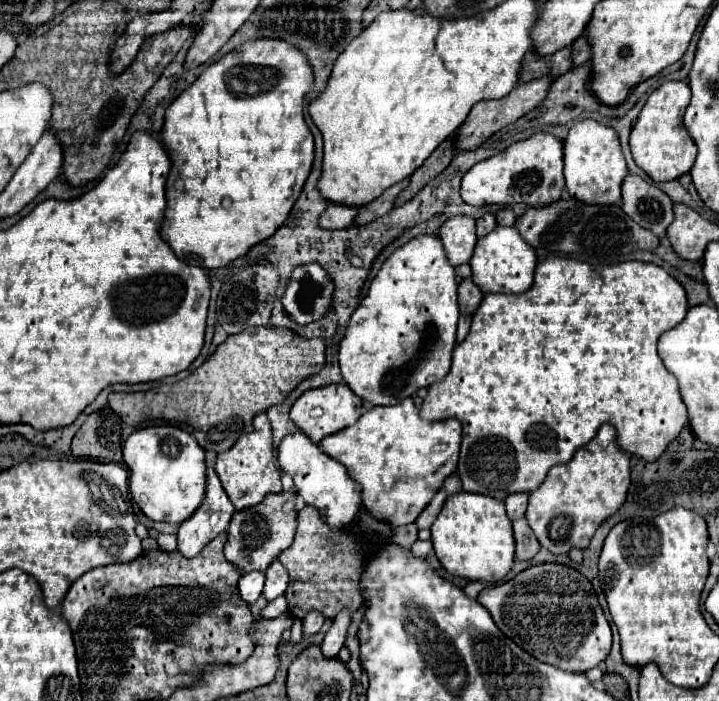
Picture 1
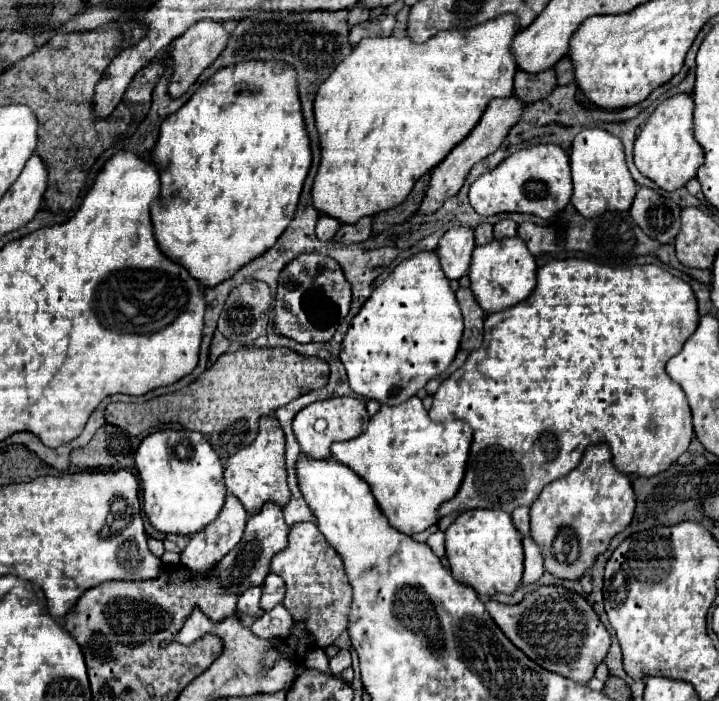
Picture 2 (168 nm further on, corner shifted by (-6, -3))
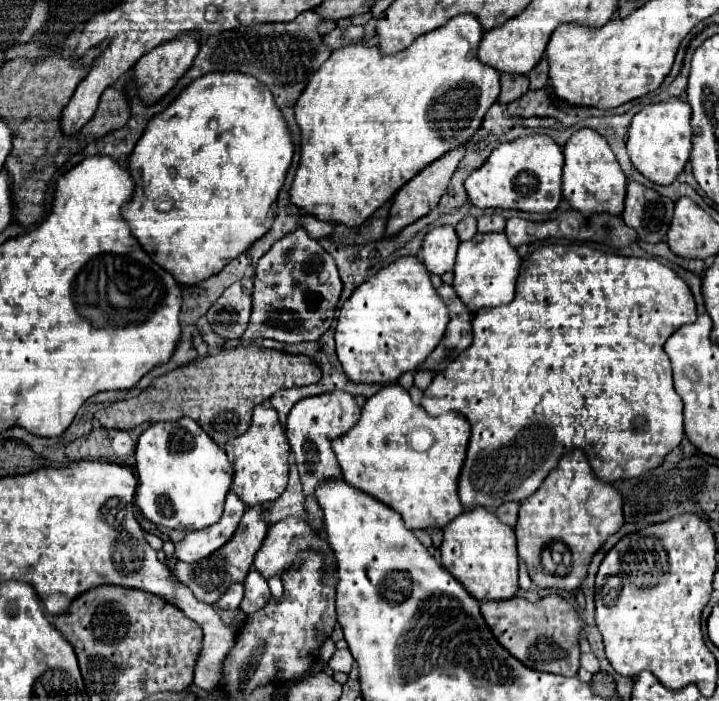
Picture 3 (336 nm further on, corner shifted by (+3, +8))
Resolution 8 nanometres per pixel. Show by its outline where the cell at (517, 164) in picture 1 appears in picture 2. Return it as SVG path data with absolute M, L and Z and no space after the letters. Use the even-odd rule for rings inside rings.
M538 144L508 156L500 166L482 174L470 186L470 204L482 216L500 212L522 212L538 218L552 218L564 210L572 196L572 178L568 154L556 144Z

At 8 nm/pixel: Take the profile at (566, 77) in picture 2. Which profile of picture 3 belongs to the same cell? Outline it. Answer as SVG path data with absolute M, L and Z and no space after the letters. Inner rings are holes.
M543 57L529 71L529 79L531 79L531 89L543 89L543 87L549 85L549 63L547 63L547 57Z

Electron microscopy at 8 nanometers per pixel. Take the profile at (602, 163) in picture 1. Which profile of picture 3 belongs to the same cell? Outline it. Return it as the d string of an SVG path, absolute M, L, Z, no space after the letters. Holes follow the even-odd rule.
M579 129L575 131L567 145L563 147L565 169L563 169L563 197L569 205L583 215L591 215L597 211L607 211L619 215L623 211L627 177L623 175L607 139L599 135L595 129Z

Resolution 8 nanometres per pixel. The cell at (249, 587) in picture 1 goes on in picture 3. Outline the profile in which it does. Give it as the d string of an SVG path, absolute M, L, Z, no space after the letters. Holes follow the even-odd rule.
M235 583L235 585L229 585L229 589L217 601L217 607L219 609L237 609L241 605L241 601L243 601L243 585Z

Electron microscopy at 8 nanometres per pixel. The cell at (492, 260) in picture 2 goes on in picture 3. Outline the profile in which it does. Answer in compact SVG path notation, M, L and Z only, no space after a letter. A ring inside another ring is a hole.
M477 233L469 241L461 241L455 263L453 287L459 299L473 311L481 307L495 307L513 301L515 283L519 277L521 257L507 241L505 233Z

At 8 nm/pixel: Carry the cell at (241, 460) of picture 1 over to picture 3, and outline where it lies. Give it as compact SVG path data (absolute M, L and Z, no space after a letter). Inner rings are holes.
M267 403L255 405L251 427L241 437L227 441L225 453L235 469L231 491L235 491L235 495L245 505L251 507L251 505L275 501L285 491L287 473L289 473L289 443L277 419L277 411Z

